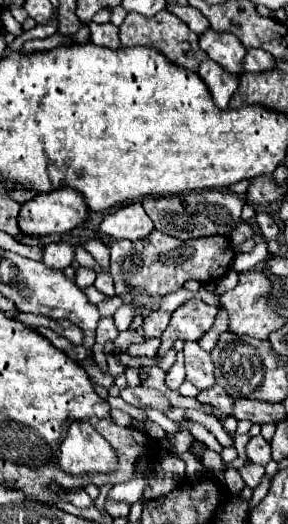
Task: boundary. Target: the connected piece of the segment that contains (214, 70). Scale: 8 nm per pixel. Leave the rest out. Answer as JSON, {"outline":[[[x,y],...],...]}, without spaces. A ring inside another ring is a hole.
{"outline":[[[205,59],[201,63],[201,69],[199,69],[199,75],[201,79],[207,83],[211,95],[213,95],[213,101],[219,109],[227,109],[229,107],[229,101],[239,85],[239,77],[233,77],[233,73],[225,73],[221,69],[221,65],[213,63],[211,59]]]}

